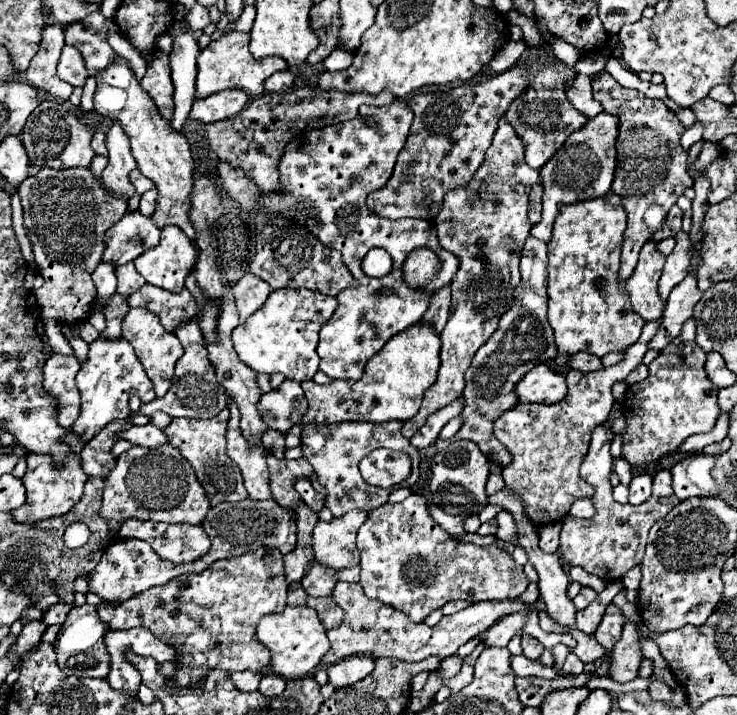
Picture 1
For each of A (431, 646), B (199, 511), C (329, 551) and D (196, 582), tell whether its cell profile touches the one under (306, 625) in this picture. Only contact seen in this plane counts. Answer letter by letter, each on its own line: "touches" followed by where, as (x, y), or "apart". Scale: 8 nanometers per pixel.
A: touches (328, 649)
B: apart
C: apart
D: touches (258, 639)

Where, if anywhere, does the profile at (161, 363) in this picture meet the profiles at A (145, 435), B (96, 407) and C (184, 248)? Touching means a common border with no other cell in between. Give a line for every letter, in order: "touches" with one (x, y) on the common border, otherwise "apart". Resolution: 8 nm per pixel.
A: apart
B: touches (140, 364)
C: apart

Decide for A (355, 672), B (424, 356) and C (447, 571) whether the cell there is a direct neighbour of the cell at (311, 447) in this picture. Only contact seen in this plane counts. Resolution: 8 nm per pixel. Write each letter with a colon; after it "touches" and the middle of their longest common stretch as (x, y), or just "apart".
A: apart
B: touches (352, 422)
C: touches (377, 506)

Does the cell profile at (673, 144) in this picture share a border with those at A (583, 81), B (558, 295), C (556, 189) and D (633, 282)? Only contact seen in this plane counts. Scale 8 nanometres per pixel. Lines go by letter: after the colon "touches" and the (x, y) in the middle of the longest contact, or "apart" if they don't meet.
A: touches (594, 97)
B: touches (623, 234)
C: touches (614, 145)
D: touches (637, 260)

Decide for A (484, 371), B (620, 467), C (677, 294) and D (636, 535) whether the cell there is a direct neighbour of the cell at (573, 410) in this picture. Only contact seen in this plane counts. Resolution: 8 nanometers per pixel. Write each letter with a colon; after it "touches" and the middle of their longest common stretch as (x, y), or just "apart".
A: touches (499, 440)
B: apart
C: touches (654, 335)
D: touches (584, 458)

